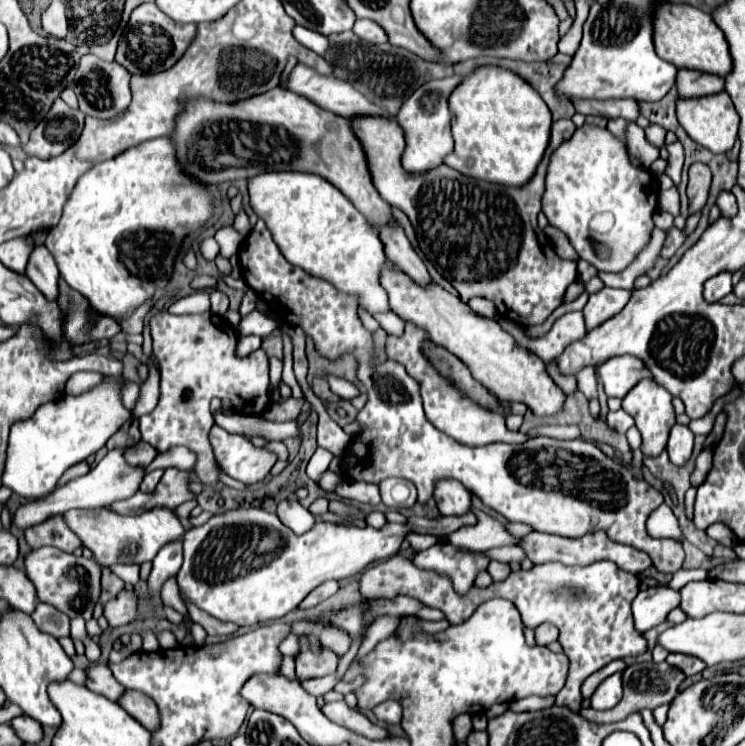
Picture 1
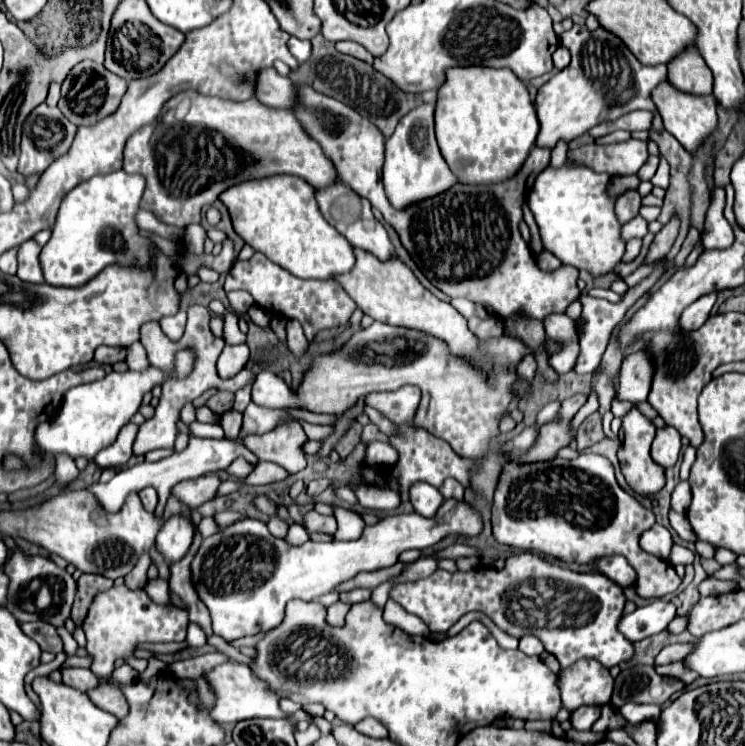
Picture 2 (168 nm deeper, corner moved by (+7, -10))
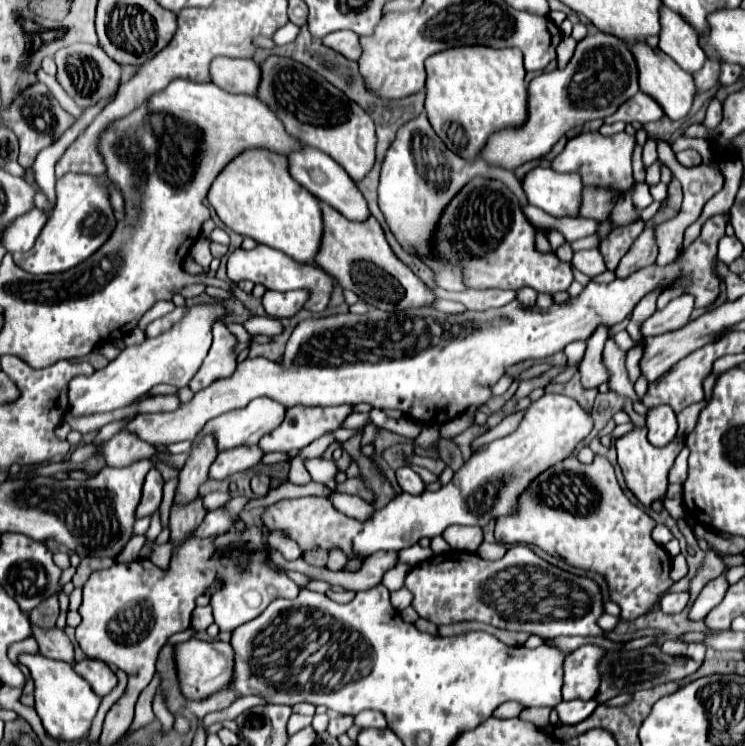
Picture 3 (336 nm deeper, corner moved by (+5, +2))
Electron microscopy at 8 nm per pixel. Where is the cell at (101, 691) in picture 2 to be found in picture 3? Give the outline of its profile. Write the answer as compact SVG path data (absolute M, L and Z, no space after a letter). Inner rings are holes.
M82 660L74 666L74 670L90 684L90 688L98 696L110 694L118 684L116 674L108 668L108 664L100 662L100 660Z

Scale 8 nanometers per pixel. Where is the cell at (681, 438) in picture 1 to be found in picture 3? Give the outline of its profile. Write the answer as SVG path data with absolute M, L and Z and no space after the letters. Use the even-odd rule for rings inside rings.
M656 406L646 416L648 440L652 446L666 446L676 438L678 422L676 414L668 406Z

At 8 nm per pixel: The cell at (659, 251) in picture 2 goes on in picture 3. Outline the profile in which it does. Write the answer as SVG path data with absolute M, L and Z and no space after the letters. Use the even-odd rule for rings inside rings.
M646 228L636 238L636 242L626 252L626 256L620 260L620 264L616 268L616 276L626 278L636 270L646 268L648 264L654 264L656 256L658 256L658 248L656 248L656 238L654 238L654 228Z

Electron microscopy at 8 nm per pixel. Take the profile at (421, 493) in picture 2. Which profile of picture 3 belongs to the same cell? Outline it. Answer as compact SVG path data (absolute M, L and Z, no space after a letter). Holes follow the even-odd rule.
M404 466L404 468L398 468L396 470L396 480L400 484L400 488L408 494L422 494L426 490L426 484L424 480L410 468L410 466Z

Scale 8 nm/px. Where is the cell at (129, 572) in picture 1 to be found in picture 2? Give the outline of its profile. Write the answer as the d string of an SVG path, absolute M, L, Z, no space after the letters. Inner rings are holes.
M140 558L136 562L136 566L132 568L132 572L126 576L126 586L128 588L144 588L148 578L146 578L146 570L150 566L150 560L148 558Z

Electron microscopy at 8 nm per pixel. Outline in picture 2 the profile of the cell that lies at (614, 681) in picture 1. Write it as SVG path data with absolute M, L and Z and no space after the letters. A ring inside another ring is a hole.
M582 706L582 708L574 710L570 714L572 728L576 728L576 730L590 730L592 724L598 720L598 712L600 712L600 706Z

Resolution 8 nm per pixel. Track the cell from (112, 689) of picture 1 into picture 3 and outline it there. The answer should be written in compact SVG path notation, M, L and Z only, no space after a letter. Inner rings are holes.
M34 626L34 638L40 644L42 656L52 658L52 660L62 660L62 662L68 662L68 664L76 664L74 662L74 646L62 630L54 628L50 632L42 632L40 628Z

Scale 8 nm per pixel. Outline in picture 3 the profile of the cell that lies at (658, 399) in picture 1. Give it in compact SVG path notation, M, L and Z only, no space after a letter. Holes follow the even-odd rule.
M634 426L628 434L616 438L616 450L618 450L618 464L624 472L626 478L626 486L632 490L632 494L644 504L650 506L654 500L662 498L666 494L666 486L668 486L668 472L678 456L678 452L684 446L684 440L680 436L676 438L664 448L656 448L648 442L646 438L646 428L644 426Z

